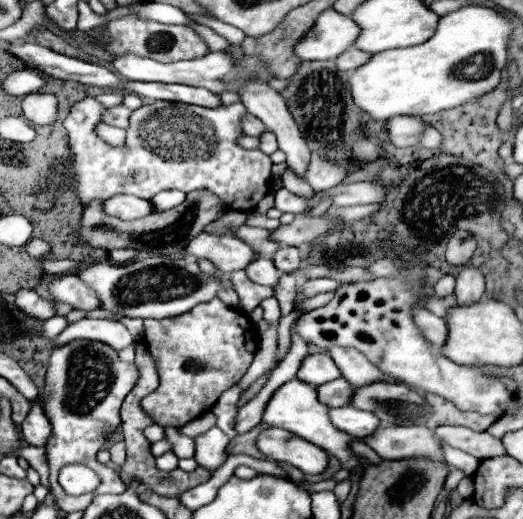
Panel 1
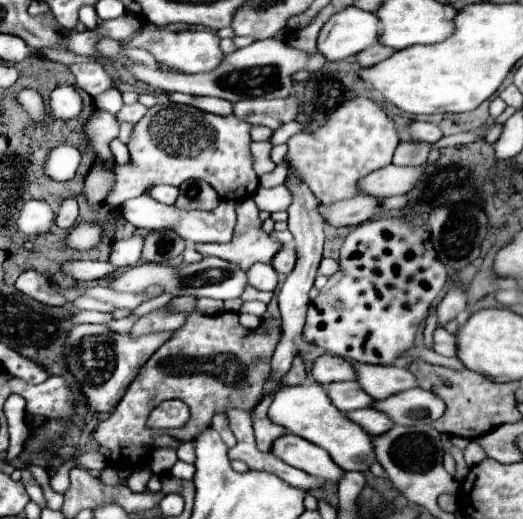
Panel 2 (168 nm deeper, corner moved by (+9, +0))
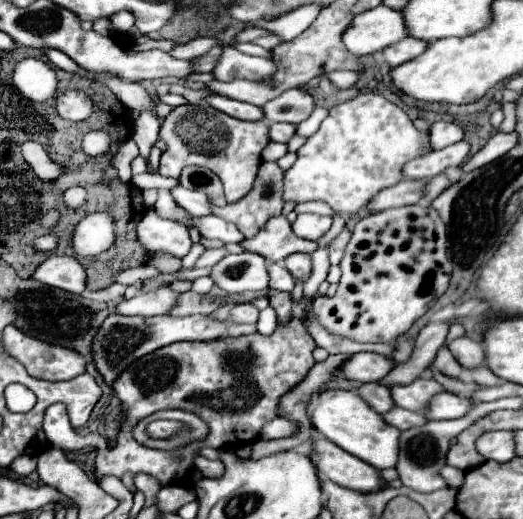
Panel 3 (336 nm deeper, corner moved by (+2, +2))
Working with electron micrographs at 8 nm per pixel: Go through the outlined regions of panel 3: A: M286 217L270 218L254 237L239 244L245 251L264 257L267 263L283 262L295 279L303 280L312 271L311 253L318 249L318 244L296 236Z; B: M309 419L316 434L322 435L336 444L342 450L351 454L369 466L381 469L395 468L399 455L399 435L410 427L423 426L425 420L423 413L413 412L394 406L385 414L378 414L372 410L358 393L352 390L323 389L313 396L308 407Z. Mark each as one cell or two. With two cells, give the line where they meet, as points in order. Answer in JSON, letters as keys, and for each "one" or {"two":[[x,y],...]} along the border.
{"A":{"two":[[310,254],[297,251],[290,253],[283,261]]},"B":{"two":[[381,414],[381,418],[384,421],[401,430]]}}

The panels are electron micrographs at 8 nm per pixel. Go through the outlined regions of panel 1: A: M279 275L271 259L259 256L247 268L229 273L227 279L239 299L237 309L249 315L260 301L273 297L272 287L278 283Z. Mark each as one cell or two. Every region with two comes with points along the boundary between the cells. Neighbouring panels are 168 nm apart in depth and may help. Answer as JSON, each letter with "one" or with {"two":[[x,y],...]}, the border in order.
{"A":{"two":[[245,269],[245,273],[250,279],[256,283],[271,287]]}}

